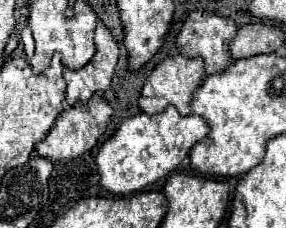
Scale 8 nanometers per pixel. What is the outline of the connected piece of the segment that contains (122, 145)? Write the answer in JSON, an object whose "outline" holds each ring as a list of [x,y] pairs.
{"outline":[[[166,107],[166,111],[158,115],[134,115],[124,119],[118,131],[104,141],[100,151],[96,153],[96,167],[100,173],[100,185],[116,195],[128,195],[134,191],[142,191],[146,185],[166,177],[174,171],[180,161],[190,153],[192,145],[206,137],[208,127],[206,121],[198,115],[178,115],[174,107]]]}

